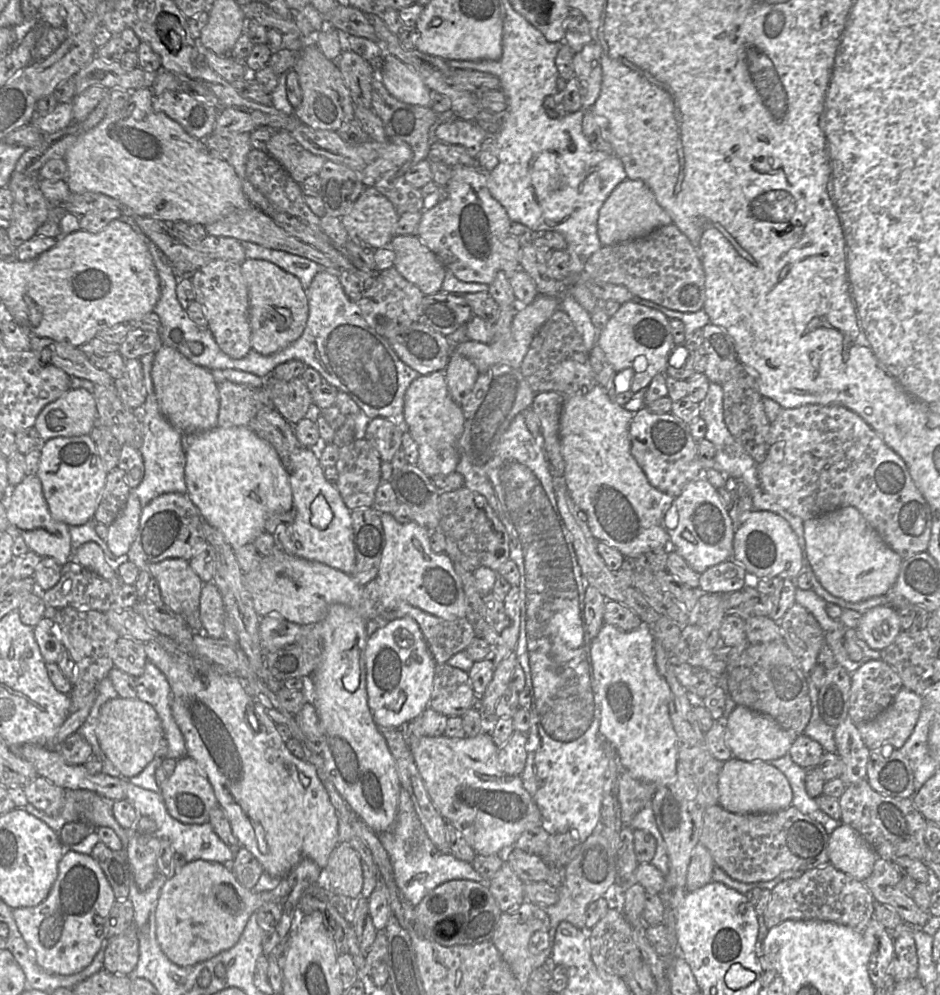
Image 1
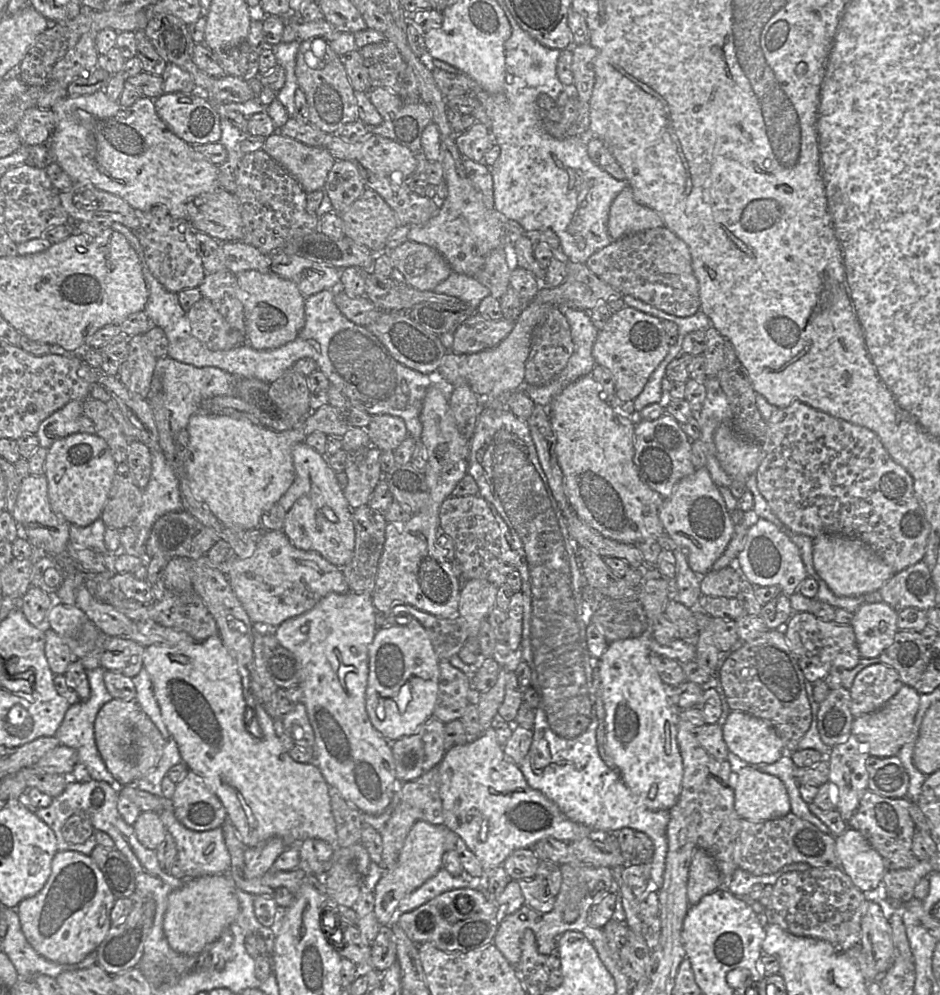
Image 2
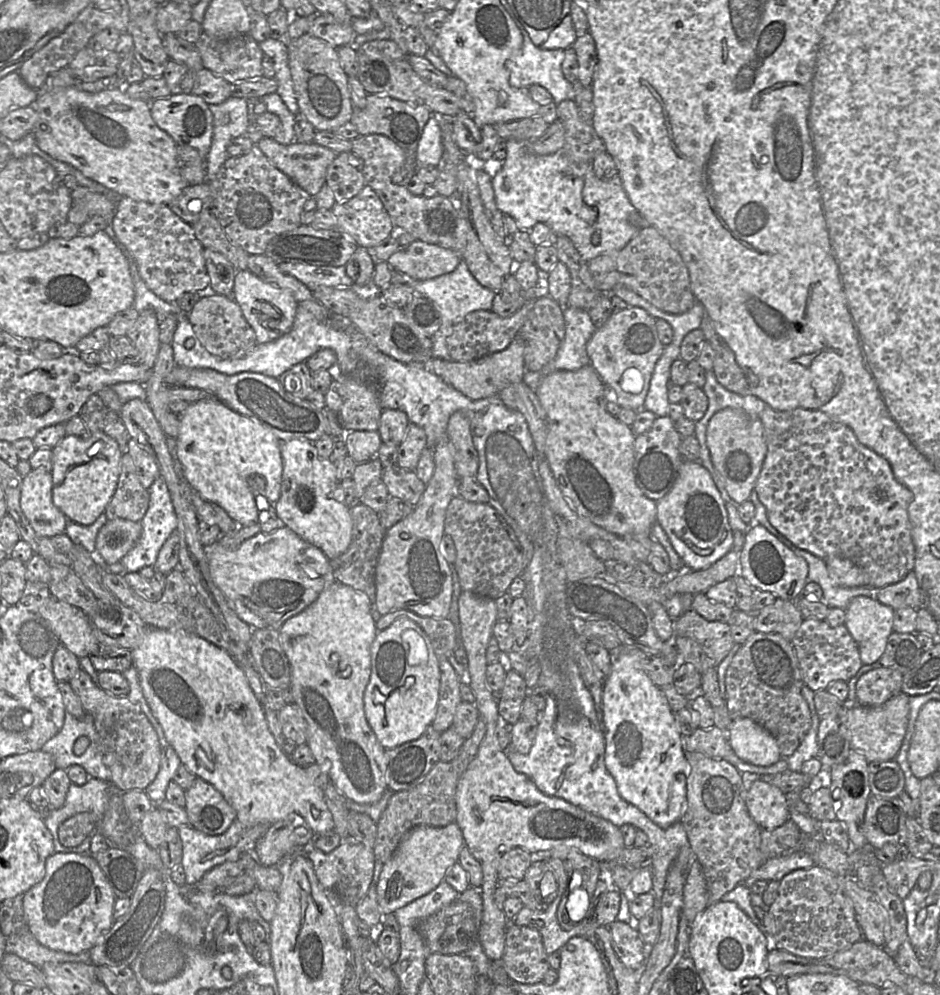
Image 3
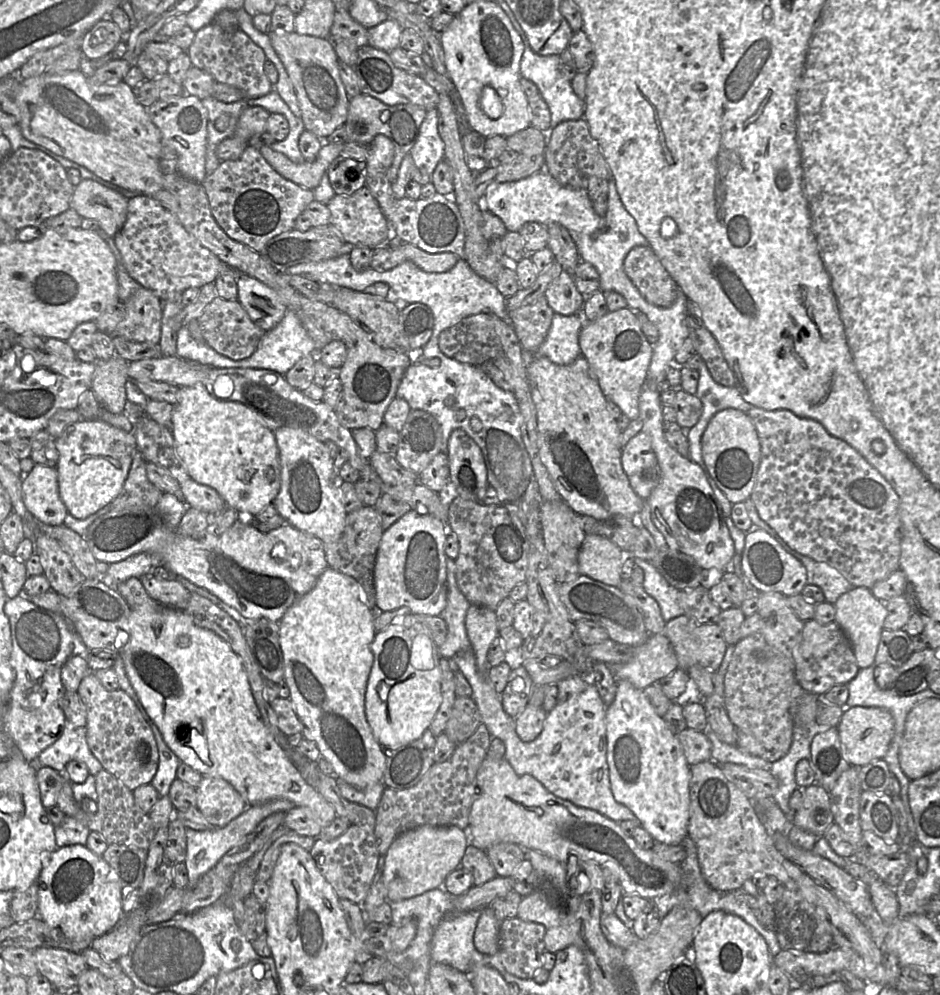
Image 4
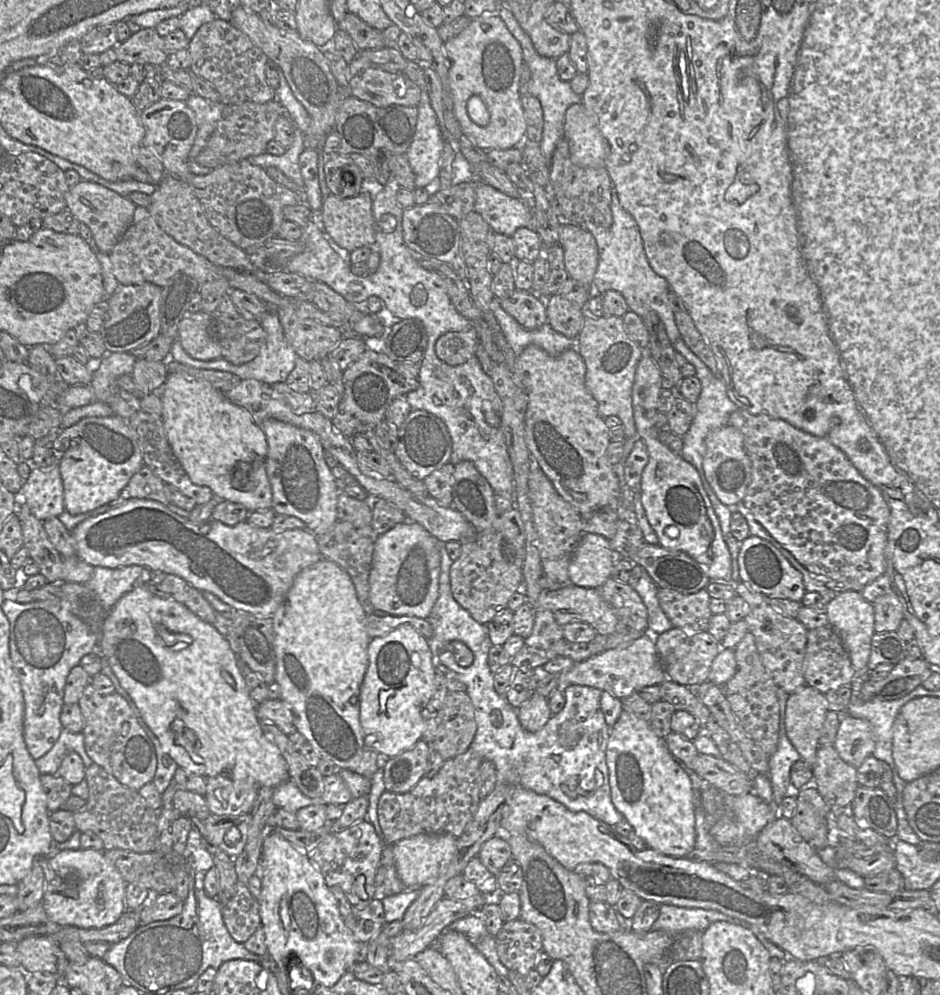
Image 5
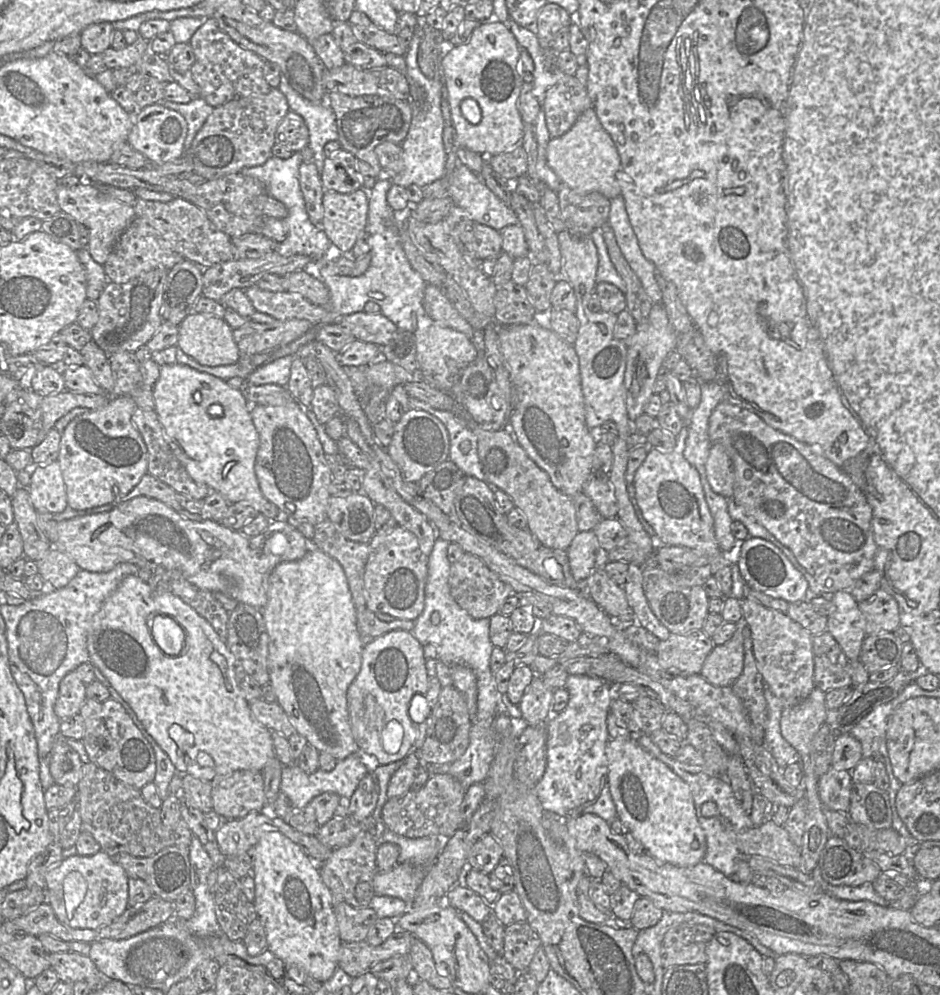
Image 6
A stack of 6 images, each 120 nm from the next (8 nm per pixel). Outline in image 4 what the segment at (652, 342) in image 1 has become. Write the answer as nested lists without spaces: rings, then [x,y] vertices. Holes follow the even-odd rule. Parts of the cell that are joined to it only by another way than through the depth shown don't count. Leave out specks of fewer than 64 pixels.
[[[626,307],[608,312],[597,321],[585,322],[579,334],[579,346],[606,399],[615,403],[630,420],[639,418],[639,396],[647,381],[653,345],[646,339],[633,311]]]

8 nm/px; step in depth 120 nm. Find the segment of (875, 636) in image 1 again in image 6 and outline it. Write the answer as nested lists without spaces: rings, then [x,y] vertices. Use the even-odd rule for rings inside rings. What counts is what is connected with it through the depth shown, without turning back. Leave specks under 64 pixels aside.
[[[838,591],[830,596],[832,612],[827,617],[827,631],[837,641],[850,662],[859,660],[865,639],[865,619],[857,601],[848,591]]]

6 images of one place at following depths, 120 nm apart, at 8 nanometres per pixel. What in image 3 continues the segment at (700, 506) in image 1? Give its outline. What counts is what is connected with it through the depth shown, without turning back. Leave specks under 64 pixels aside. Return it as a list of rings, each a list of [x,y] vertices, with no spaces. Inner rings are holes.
[[[682,461],[672,488],[657,501],[656,516],[688,569],[707,569],[733,548],[734,535],[725,501],[710,472],[699,461]]]

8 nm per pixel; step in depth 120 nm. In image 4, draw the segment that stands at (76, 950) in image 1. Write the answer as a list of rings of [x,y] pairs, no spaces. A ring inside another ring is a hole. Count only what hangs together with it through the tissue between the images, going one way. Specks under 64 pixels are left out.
[[[83,845],[57,848],[45,859],[35,884],[38,888],[38,917],[48,926],[59,929],[70,940],[98,938],[112,930],[123,915],[122,886],[109,864]]]

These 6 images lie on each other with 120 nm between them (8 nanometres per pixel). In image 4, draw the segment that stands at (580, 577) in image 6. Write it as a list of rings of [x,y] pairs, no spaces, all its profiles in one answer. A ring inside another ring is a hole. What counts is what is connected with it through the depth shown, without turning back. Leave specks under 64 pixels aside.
[[[586,534],[577,557],[579,573],[618,587],[625,558],[626,553],[609,539],[601,535]]]

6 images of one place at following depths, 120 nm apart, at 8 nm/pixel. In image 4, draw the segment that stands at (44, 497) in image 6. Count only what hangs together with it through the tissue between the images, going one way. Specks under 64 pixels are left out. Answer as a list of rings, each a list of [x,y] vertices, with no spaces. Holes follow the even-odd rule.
[[[35,464],[22,481],[22,491],[26,509],[38,522],[54,527],[64,524],[68,511],[59,495],[56,469]]]

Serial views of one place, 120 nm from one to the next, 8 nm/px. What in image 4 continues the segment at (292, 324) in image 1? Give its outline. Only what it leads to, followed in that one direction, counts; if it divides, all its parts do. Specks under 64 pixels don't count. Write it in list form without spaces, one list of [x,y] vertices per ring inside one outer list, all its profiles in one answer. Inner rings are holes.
[[[243,273],[238,276],[237,287],[237,300],[263,332],[273,329],[283,319],[288,308],[273,289]]]

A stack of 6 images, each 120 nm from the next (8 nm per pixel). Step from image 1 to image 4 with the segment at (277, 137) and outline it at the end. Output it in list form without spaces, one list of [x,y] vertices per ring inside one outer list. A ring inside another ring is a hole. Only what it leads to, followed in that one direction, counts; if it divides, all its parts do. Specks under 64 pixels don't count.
[[[325,142],[314,161],[301,163],[292,162],[284,154],[267,145],[261,146],[259,150],[269,165],[282,177],[301,187],[314,190],[327,173],[330,164],[341,155],[343,145]]]

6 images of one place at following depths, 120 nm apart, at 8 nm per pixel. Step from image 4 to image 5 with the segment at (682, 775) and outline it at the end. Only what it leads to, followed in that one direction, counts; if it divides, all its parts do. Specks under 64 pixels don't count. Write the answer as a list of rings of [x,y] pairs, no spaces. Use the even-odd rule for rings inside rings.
[[[623,710],[617,722],[610,728],[606,764],[612,803],[632,826],[633,831],[656,852],[675,858],[687,858],[695,849],[696,842],[695,793],[685,770],[686,766],[671,755],[664,738],[652,730],[649,722]]]

